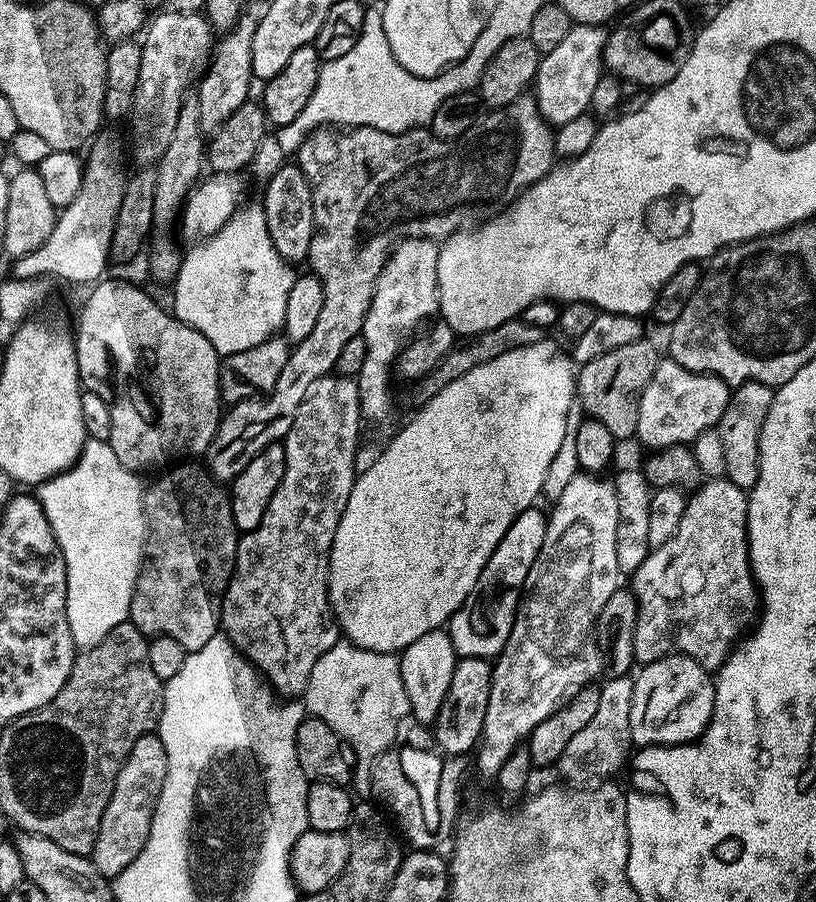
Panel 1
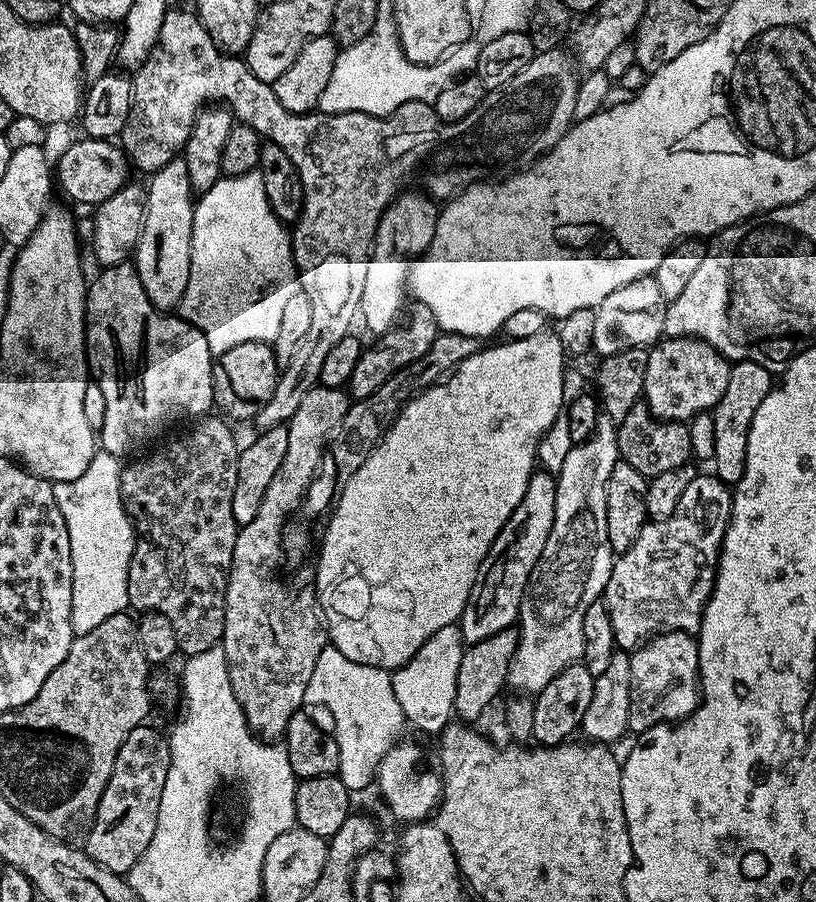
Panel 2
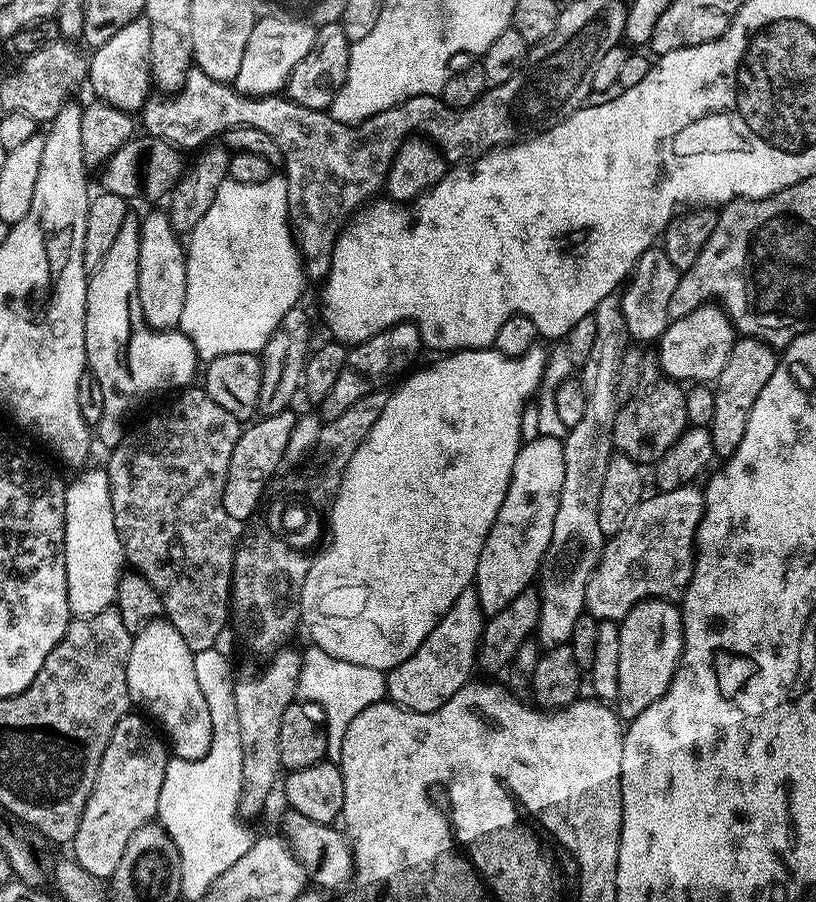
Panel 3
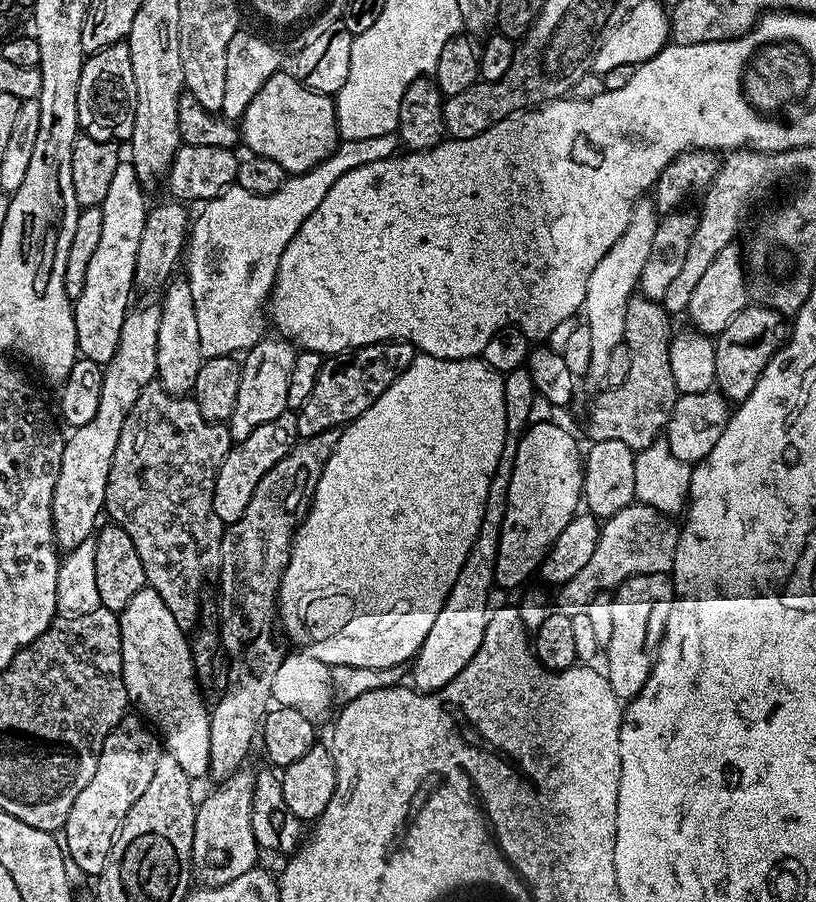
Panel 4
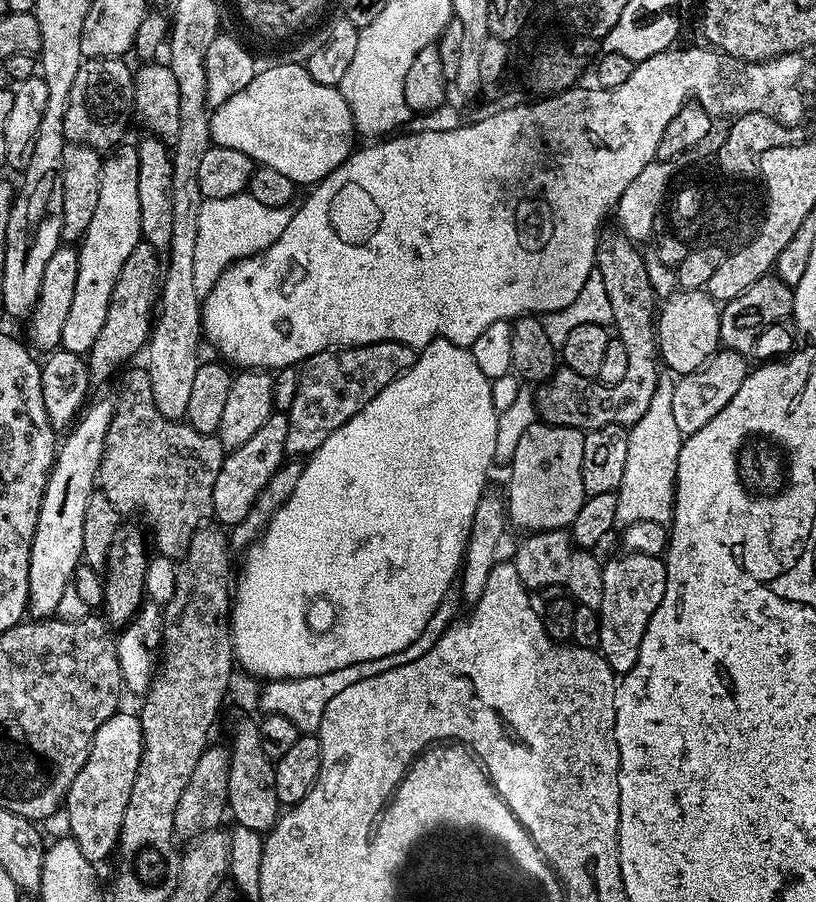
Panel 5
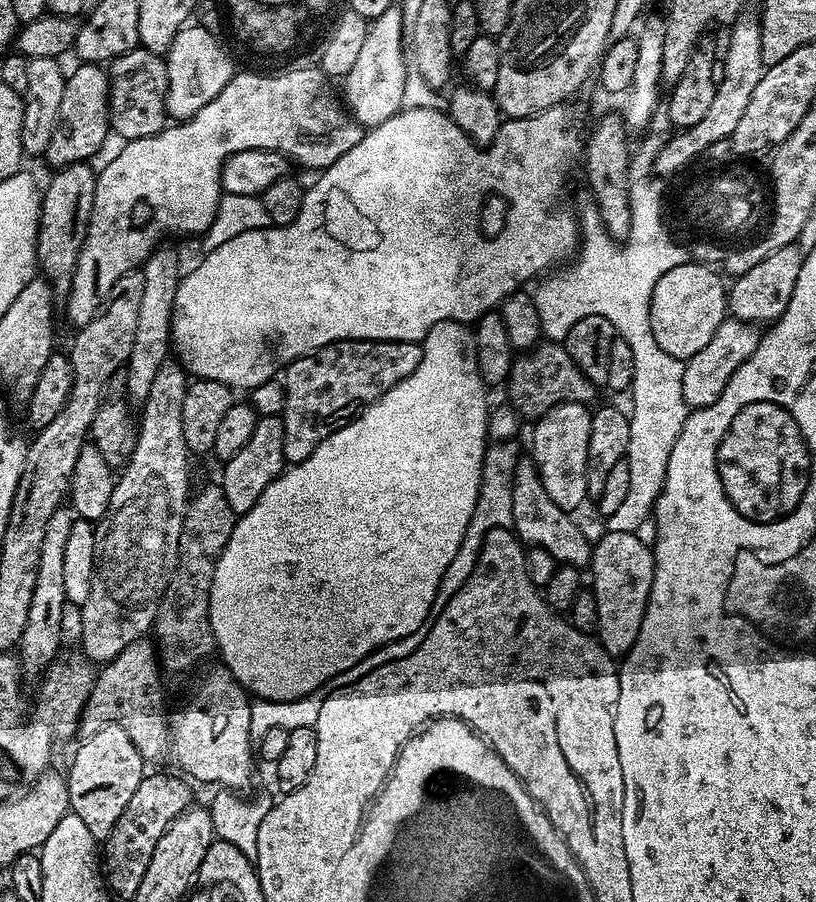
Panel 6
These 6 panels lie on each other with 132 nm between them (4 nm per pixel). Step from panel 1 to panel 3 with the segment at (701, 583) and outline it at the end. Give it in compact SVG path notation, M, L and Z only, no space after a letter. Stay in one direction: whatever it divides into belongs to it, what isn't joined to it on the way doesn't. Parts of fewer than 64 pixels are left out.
M690 483L663 494L649 495L641 500L622 531L617 536L607 537L604 553L600 555L598 566L586 586L584 606L587 615L595 616L599 621L619 622L630 614L635 604L643 600L655 598L675 601L683 597L688 589L688 580L692 576L696 531L704 513L704 494L699 487L696 487L695 483Z

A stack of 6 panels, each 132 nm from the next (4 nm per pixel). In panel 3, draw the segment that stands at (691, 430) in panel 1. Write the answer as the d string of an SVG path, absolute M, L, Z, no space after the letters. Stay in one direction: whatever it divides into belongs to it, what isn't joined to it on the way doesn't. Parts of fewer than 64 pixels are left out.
M706 302L702 307L690 310L690 314L671 321L663 334L661 334L658 339L660 371L673 382L683 382L688 386L711 385L722 374L722 366L726 366L726 358L730 358L730 350L737 339L738 334L733 328L731 320L724 313L724 309L715 303Z

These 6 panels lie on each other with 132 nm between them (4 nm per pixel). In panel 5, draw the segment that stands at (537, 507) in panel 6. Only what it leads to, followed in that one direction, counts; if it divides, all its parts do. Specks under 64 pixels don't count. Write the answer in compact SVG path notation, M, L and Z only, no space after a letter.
M555 528L549 532L534 532L523 537L525 540L517 546L512 563L518 570L518 576L522 580L525 588L532 592L541 592L548 586L560 585L567 589L569 595L579 604L590 606L591 609L598 610L602 604L603 585L601 561L594 556L595 553L587 549L581 549L572 541L571 535L567 531Z

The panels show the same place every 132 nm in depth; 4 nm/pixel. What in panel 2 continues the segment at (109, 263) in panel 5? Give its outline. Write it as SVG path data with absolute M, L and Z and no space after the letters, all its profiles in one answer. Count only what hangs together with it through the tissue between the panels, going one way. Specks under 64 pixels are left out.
M135 263L109 264L101 272L104 273L93 284L91 281L87 285L84 301L84 338L88 367L94 383L102 386L102 395L106 398L106 418L104 425L98 429L98 444L111 456L128 458L140 450L135 448L154 439L171 420L176 420L179 416L200 418L213 407L214 353L206 338L190 323L181 323L181 328L168 332L168 327L172 324L168 316L171 315L156 309L150 298L146 298L146 290L138 278Z

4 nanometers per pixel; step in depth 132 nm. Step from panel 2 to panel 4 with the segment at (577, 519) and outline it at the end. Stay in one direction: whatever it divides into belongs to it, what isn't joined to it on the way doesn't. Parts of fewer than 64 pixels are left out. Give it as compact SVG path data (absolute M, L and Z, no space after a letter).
M641 198L632 207L630 222L626 230L622 230L622 238L602 254L598 266L594 266L590 278L586 278L586 298L582 309L583 319L590 330L590 370L588 376L603 381L606 365L610 362L610 350L624 343L626 330L626 306L630 306L630 298L637 291L642 278L643 267L650 255L654 234L658 223L658 213L651 199Z

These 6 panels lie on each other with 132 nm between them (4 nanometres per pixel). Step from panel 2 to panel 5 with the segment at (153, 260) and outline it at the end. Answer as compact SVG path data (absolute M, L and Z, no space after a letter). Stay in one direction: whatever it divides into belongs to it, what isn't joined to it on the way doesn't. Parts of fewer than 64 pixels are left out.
M96 400L83 409L82 415L72 425L70 431L63 437L56 453L56 460L52 463L52 471L48 474L48 484L44 487L44 497L38 510L38 522L34 530L34 538L30 546L30 570L28 571L28 611L32 620L50 620L56 616L58 601L67 588L73 587L72 575L76 567L81 567L82 554L82 526L86 519L86 504L90 502L92 493L98 484L100 463L106 442L106 430L110 430L110 422L114 411L113 401Z

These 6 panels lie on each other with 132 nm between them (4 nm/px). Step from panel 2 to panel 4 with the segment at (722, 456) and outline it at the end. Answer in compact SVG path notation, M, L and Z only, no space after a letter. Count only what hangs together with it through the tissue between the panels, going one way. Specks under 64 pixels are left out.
M756 302L747 308L743 308L715 337L716 345L716 382L715 387L722 393L724 399L729 402L739 402L750 398L750 390L758 386L758 378L762 370L770 362L775 352L780 351L786 340L786 320L773 308L766 308Z

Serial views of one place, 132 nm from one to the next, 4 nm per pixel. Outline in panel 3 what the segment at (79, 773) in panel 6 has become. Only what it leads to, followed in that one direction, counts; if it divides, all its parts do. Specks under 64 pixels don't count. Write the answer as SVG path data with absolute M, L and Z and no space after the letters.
M129 714L120 719L118 726L114 726L114 734L110 734L110 742L106 742L106 754L102 754L102 762L98 766L94 790L90 790L86 810L82 810L78 834L74 834L70 845L71 859L75 860L78 866L82 866L86 874L94 874L94 878L102 881L107 881L114 874L114 870L118 870L122 854L126 854L126 846L129 845L130 838L134 838L137 830L157 819L159 794L162 791L163 776L166 774L170 752L165 741L160 741L156 737L157 729L143 715L140 716Z

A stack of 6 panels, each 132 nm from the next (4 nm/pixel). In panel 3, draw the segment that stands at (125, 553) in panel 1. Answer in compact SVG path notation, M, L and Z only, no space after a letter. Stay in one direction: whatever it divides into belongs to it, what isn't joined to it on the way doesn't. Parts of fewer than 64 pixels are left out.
M94 470L64 490L66 498L66 590L68 610L73 617L93 616L115 605L120 577L126 568L124 547L114 530L114 510L110 506L110 482L107 471Z

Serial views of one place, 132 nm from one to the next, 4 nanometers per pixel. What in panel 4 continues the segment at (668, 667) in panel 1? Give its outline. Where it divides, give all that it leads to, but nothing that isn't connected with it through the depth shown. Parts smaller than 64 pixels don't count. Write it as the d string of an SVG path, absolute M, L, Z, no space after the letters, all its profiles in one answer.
M638 574L615 589L612 639L606 647L606 675L610 690L614 690L622 702L634 699L642 686L646 686L646 678L650 678L650 670L656 661L656 650L666 630L666 618L670 618L673 595L672 581L665 574Z

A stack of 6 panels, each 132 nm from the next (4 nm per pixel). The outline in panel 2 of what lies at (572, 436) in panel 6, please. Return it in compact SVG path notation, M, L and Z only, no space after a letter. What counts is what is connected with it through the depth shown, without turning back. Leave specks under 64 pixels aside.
M545 470L533 471L522 502L514 506L514 514L510 514L506 526L502 526L498 538L494 538L470 590L470 598L458 621L465 645L482 642L490 638L490 634L498 634L498 630L517 623L530 570L534 570L540 560L542 546L546 546L546 538L550 538L550 526L554 526L555 501L556 476Z

